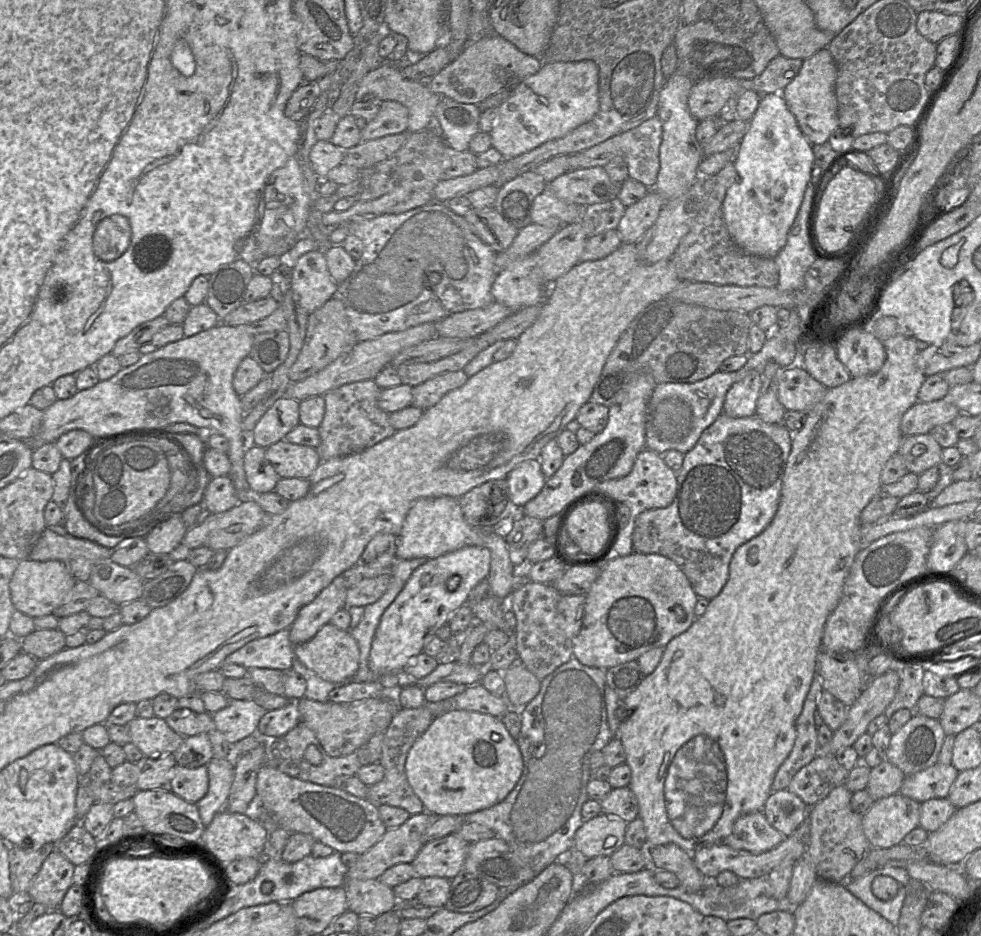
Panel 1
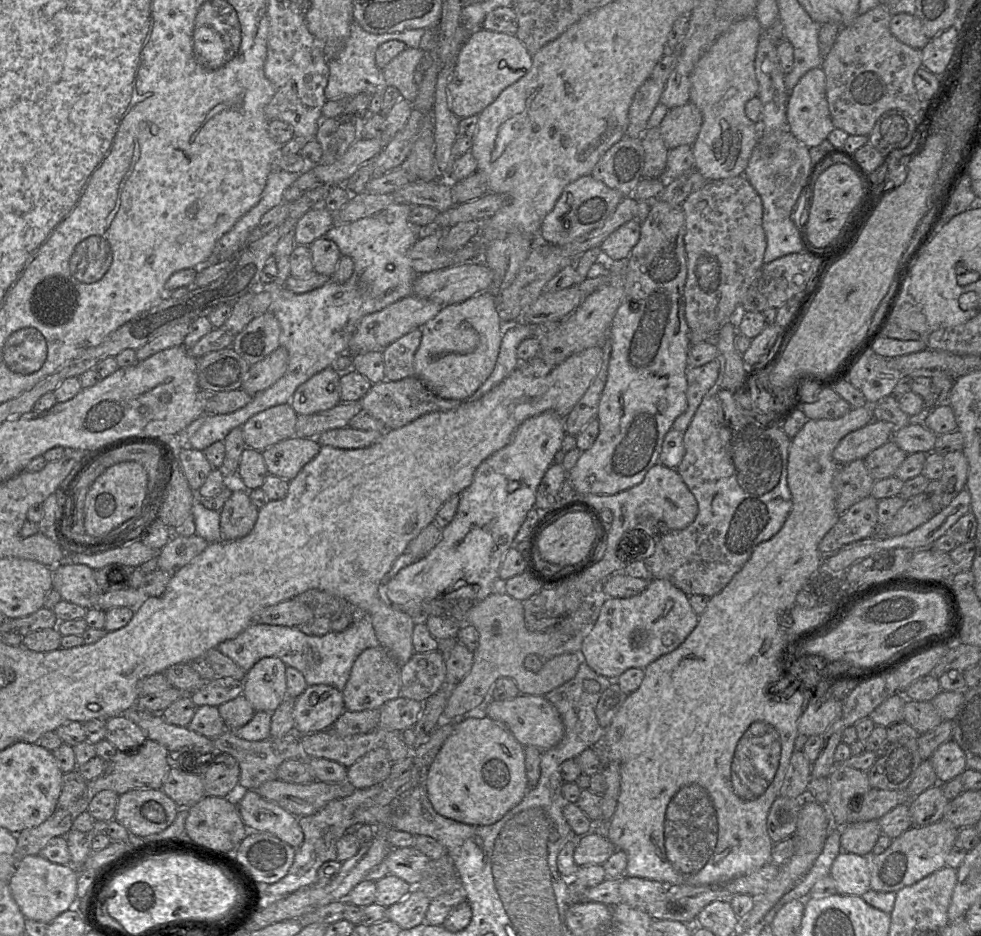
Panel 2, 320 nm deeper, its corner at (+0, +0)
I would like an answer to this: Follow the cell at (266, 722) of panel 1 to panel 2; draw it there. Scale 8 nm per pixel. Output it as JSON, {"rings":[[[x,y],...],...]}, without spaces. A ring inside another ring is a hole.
{"rings":[[[325,684],[308,685],[305,691],[295,698],[294,731],[301,735],[307,735],[327,730],[344,711],[342,691]]]}

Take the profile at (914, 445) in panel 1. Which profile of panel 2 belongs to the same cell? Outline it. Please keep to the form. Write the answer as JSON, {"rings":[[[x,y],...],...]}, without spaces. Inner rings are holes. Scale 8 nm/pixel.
{"rings":[[[889,440],[868,454],[864,461],[870,475],[876,481],[894,476],[906,456],[907,453],[900,449],[895,442]]]}

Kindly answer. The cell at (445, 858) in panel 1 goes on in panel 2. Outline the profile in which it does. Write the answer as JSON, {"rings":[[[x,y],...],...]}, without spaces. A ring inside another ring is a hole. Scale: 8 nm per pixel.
{"rings":[[[402,847],[393,848],[383,862],[388,867],[388,875],[396,876],[411,886],[416,886],[429,861],[426,855],[414,847]]]}

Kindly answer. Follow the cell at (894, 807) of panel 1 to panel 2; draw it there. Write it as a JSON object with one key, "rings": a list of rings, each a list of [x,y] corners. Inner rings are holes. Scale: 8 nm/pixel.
{"rings":[[[878,820],[848,823],[841,828],[840,846],[843,852],[869,857],[882,834]]]}

